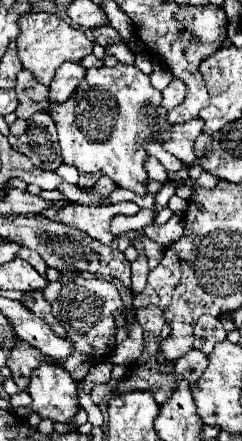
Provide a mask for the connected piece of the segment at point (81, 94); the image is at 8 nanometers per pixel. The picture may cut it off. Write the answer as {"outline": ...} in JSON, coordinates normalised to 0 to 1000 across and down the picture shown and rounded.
{"outline":[[[483,145],[467,154],[368,154],[302,213],[211,259],[244,304],[260,367],[310,376],[326,390],[426,390],[492,426],[599,444],[599,367],[616,363],[599,327],[632,308],[657,327],[682,327],[707,290],[690,249],[665,240],[665,209],[616,190],[616,172],[574,154]]]}

